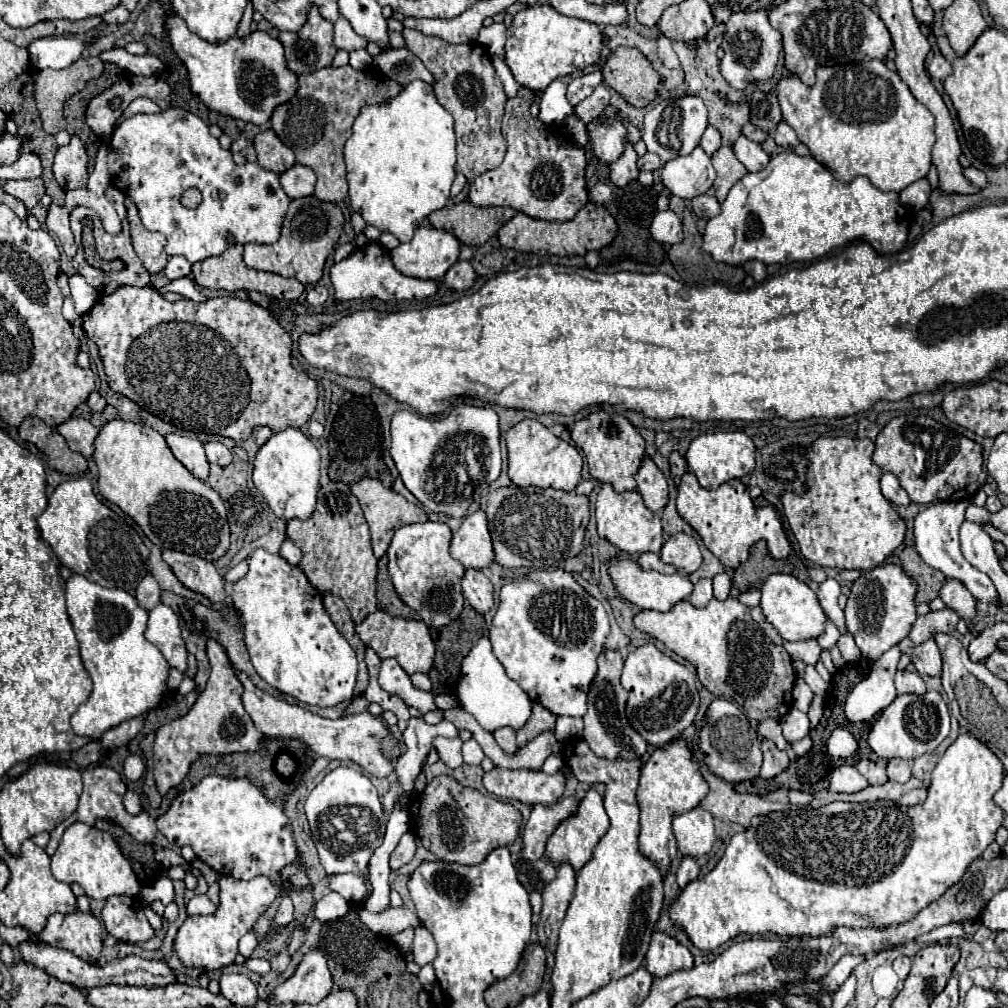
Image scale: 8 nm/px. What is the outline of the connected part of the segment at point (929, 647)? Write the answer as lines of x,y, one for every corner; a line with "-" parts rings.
928,639
914,647
912,653
912,665
920,675
940,675
942,673
942,659
940,649
934,643
934,639

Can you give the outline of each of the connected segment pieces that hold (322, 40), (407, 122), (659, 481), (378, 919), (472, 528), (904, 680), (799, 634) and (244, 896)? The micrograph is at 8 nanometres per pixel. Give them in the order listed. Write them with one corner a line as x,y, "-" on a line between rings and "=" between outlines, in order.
310,5
308,21
300,31
278,31
288,69
296,75
304,75
328,67
338,51
332,41
332,31
332,23
320,15
316,5
=
412,81
408,85
404,85
404,91
394,97
390,103
382,103
382,105
370,105
370,107
364,107
362,113
358,115
358,119
354,121
354,127
352,127
352,137
346,141
346,147
344,147
344,161
346,161
346,171
348,171
348,187
350,187
350,205
354,211
358,211
364,221
368,225
374,225
376,229
380,229
382,233
392,233
394,237
398,237
400,241
410,241
414,237
414,231
418,229
418,225
422,223
422,219
426,219
432,211
436,209
442,209
446,203
448,203
448,197
450,197
450,185
456,177
456,171
454,171
454,165
456,165
456,137
454,137
454,119
452,115
436,101
434,97
434,91
428,83
424,81
=
644,457
644,463
640,465
640,471
636,473
638,493
642,495
646,507
654,513
662,511
668,503
668,485
662,471
656,467
652,457
=
388,907
388,911
382,911
382,913
370,913
366,909
360,909
358,915
370,931
384,935
384,937
394,937
400,931
404,931
406,927
420,925
418,917
412,911
408,911
406,907
398,907
398,909
=
482,509
466,515
450,541
450,553
464,567
484,569
494,561
492,539
=
908,667
908,669
896,673
896,691
898,693
924,695
926,693
926,685
924,685
922,677
912,667
=
786,573
770,575
762,585
762,599
760,599
762,613
766,621
786,639
786,641
800,641
800,639
816,639
824,631
826,615
818,605
816,593
802,581
=
220,877
220,905
212,915
188,917
178,929
174,949
180,961
188,967
202,967
206,971
218,971
234,963
238,955
238,939
246,935
254,923
264,915
270,903
278,897
278,887
274,887
266,877
254,877
250,881
238,881
232,877

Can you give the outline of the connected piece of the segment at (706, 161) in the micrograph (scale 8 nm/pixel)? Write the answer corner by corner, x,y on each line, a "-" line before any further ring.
696,147
690,155
668,161
662,169
662,183
682,199
692,199
706,193
716,179
710,157
702,147

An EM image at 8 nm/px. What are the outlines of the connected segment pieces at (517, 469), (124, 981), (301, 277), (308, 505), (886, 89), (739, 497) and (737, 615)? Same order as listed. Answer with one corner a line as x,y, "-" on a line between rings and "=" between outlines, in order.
524,419
506,433
508,445
508,477
518,487
552,487
562,491
574,491
580,483
582,457
574,445
552,435
536,419
=
34,941
34,943
22,943
18,947
22,959
26,963
32,963
44,971
48,971
48,975
60,979
62,983
70,983
78,989
92,989
98,985
132,985
132,987
168,987
178,983
176,981
176,973
166,965
166,961
156,961
156,959
142,959
138,955
128,955
124,959
114,959
106,965
98,965
98,963
88,963
80,957
76,957
74,953
60,949
60,947
52,947
46,945
42,941
=
302,197
290,201
288,213
282,225
282,237
272,245
246,243
244,245
244,263
258,271
270,271
282,277
294,277
302,285
314,285
322,277
326,257
334,251
334,245
340,237
344,225
342,209
334,203
320,201
316,197
=
286,427
274,433
254,457
252,481
256,489
264,495
270,509
282,519
308,519
316,507
320,479
320,453
312,439
304,435
298,427
=
872,59
872,61
862,61
862,63
854,63
854,65
836,65
836,67
816,67
816,83
810,87
806,83
800,81
798,75
784,75
778,79
778,85
776,85
776,95
778,95
778,101
780,101
780,107
782,107
782,115
784,115
784,121
796,131
798,139
810,149
812,157
818,161
818,163
824,163
824,167
828,167
832,171
832,175
842,181
842,183
848,183
860,175
868,177
870,183
880,189
880,191
894,191
894,193
900,193
904,187
912,185
914,181
918,179
924,179
930,171
930,151
932,151
932,145
936,141
934,137
934,117
932,113
920,103
914,99
914,95
910,93
908,85
902,83
902,79
898,77
896,71
890,71
884,61
878,61
878,59
=
688,471
682,475
682,481
678,485
676,503
680,517
692,525
706,549
710,549
726,569
736,569
740,563
744,563
748,559
750,547
758,539
764,539
768,543
768,551
776,559
784,559
790,553
790,543
774,507
756,507
748,495
748,487
740,479
732,479
714,491
706,491
698,485
696,475
=
684,599
666,613
640,611
632,621
636,629
660,639
670,651
690,661
698,671
700,683
714,697
734,699
744,707
750,719
762,721
770,717
778,721
790,709
796,679
792,659
784,647
774,645
764,637
764,629
750,619
750,609
738,599
712,599
706,607
694,607

